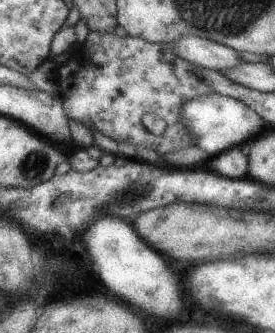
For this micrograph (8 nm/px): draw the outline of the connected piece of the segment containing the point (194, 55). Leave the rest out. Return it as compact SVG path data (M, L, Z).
M181 35L173 44L173 54L194 67L221 72L240 62L236 51L207 39Z

